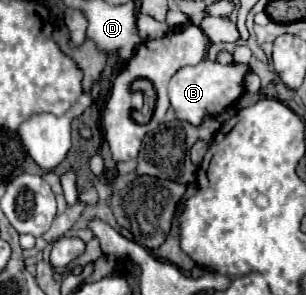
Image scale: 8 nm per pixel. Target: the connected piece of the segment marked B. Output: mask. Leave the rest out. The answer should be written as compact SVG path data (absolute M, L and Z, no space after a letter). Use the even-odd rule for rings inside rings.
M202 60L196 66L186 66L178 70L170 84L168 84L168 96L170 104L176 110L176 116L180 120L188 120L192 124L200 124L206 116L218 116L222 114L232 102L236 102L242 92L244 92L244 74L246 66L244 64L218 64L210 60Z

